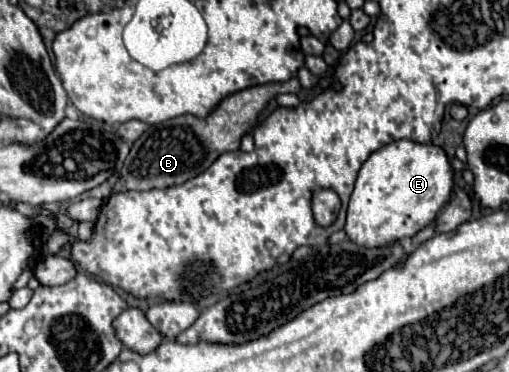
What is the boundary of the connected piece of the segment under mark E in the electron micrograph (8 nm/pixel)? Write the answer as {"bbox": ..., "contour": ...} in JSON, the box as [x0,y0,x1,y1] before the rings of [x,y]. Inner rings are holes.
{"bbox":[345,140,453,246],"contour":[[[395,140],[363,162],[347,206],[345,234],[357,246],[387,246],[415,236],[435,220],[453,188],[453,170],[439,146]]]}

